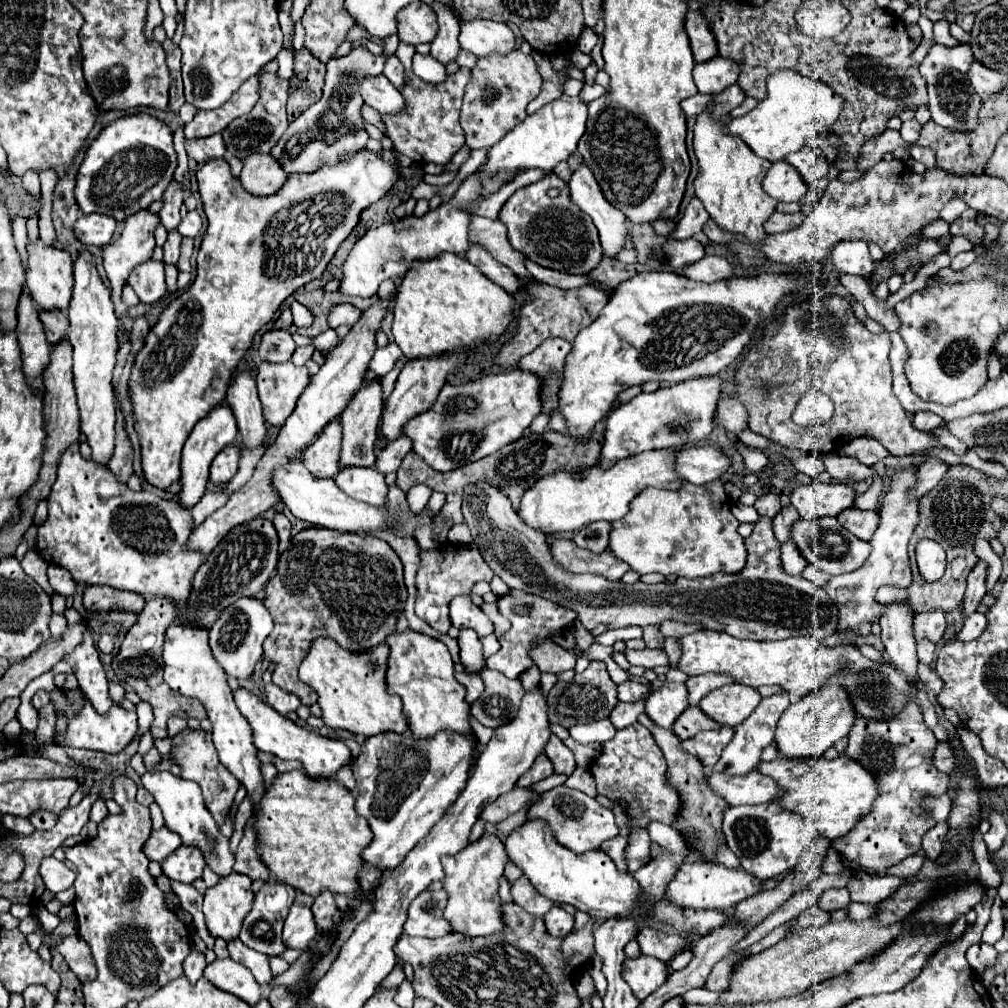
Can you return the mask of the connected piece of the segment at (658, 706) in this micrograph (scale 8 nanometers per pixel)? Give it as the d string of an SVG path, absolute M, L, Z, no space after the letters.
M665 683L659 691L655 691L645 705L645 713L649 719L663 727L671 729L675 719L689 707L687 703L687 687L685 683Z

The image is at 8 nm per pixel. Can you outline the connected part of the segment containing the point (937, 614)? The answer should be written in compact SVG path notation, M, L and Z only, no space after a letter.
M929 611L929 613L919 613L913 619L913 633L915 639L927 639L931 643L939 643L943 633L945 633L945 613L943 611Z

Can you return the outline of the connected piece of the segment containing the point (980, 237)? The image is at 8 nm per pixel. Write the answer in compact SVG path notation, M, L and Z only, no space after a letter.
M965 211L953 225L951 235L961 235L973 243L973 247L981 247L985 243L985 229L977 221L977 211Z

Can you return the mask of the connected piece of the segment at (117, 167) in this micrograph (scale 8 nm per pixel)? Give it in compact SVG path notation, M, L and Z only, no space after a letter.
M135 113L107 125L89 145L77 173L75 199L81 211L89 213L79 217L73 227L77 239L85 245L109 245L117 229L117 219L123 221L131 213L137 213L139 209L145 209L153 201L161 199L173 181L175 169L177 153L173 149L173 131L161 119L147 113Z

